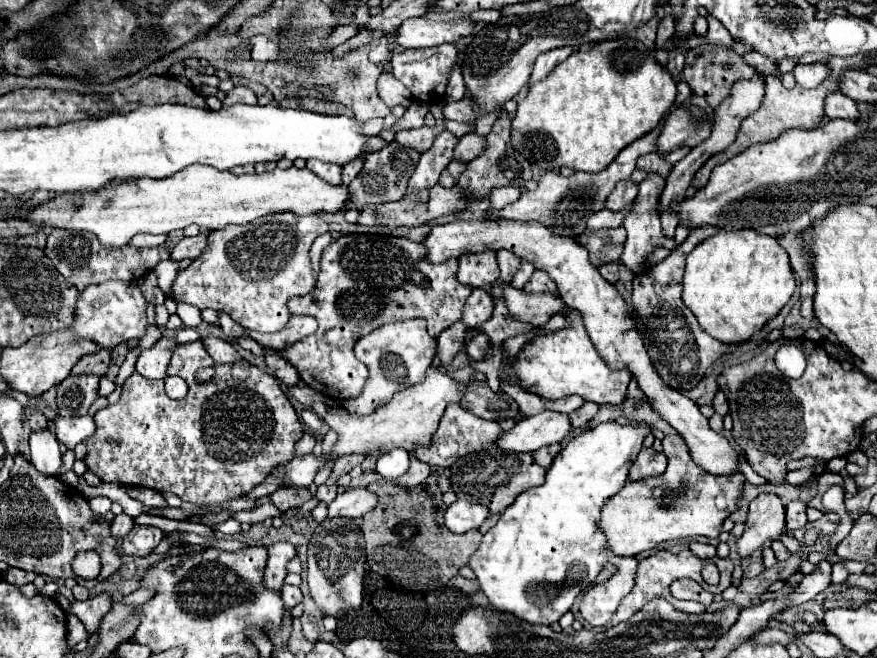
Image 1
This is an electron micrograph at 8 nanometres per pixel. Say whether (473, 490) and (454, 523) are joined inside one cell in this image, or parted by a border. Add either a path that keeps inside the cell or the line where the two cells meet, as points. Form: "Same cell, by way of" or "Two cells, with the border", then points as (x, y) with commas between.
Two cells, with the border (458, 500), (470, 501), (474, 504), (484, 505), (485, 507), (488, 507), (490, 514)

